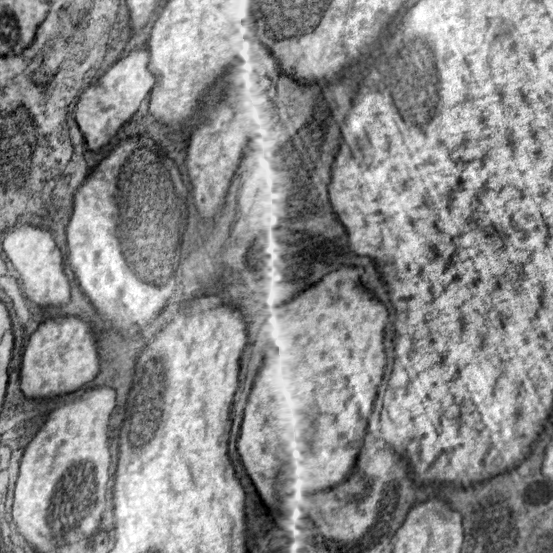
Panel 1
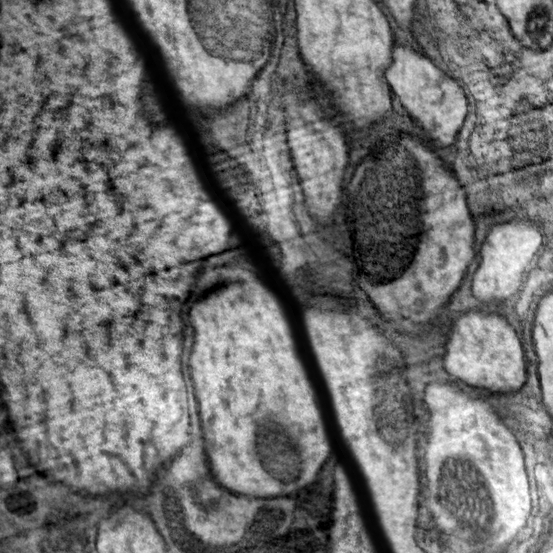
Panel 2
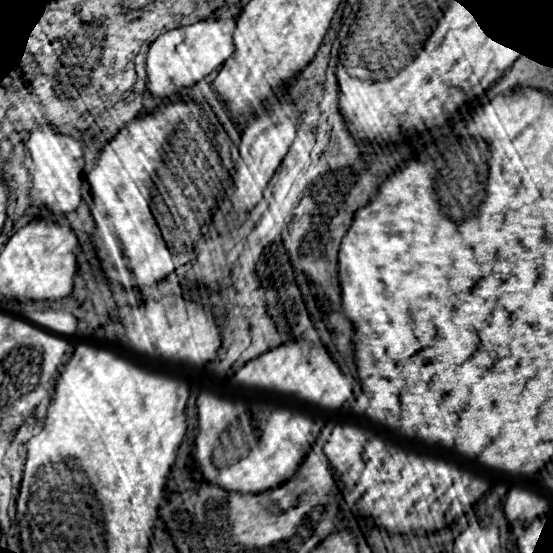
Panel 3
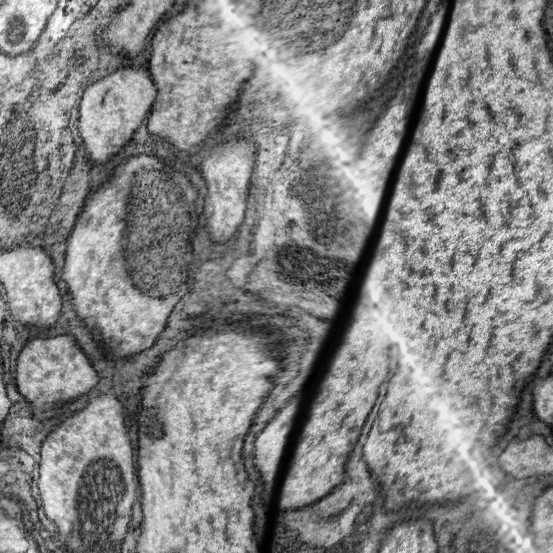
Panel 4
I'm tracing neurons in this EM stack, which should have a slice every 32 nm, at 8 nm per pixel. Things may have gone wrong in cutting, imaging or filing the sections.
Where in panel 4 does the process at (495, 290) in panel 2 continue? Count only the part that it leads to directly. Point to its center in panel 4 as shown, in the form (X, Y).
(34, 301)

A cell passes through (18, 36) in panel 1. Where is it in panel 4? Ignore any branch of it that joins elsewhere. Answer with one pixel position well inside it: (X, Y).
(30, 0)

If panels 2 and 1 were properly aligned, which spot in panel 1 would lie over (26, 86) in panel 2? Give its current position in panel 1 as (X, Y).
(543, 83)

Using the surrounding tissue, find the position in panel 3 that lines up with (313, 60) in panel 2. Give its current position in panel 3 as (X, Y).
(299, 59)

